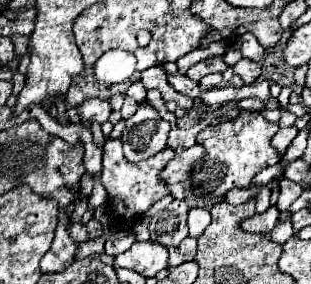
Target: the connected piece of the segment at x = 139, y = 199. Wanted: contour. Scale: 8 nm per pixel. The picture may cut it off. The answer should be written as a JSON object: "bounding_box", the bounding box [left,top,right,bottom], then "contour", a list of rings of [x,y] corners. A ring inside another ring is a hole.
{"bounding_box":[102,139,176,225],"contour":[[[108,139],[104,145],[104,169],[102,169],[102,185],[108,191],[108,207],[112,211],[112,217],[116,219],[118,225],[126,225],[130,221],[138,221],[156,201],[168,195],[168,185],[160,181],[160,171],[166,167],[166,163],[174,157],[176,153],[172,149],[164,149],[158,155],[140,161],[140,163],[130,163],[126,161],[122,153],[122,141],[120,139]]]}

